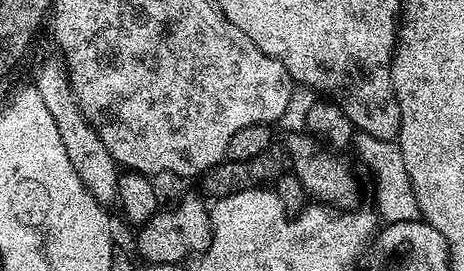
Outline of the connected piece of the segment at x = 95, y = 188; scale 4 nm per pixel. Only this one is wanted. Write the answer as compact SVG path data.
M59 64L56 65L50 65L39 73L34 81L34 88L42 95L43 103L49 108L50 115L57 124L58 135L65 144L66 155L69 156L70 163L73 164L74 171L78 172L78 177L82 179L83 185L100 204L110 205L110 202L113 204L117 200L117 179L120 167L110 155L104 142L98 139L98 133L82 115L67 72Z

